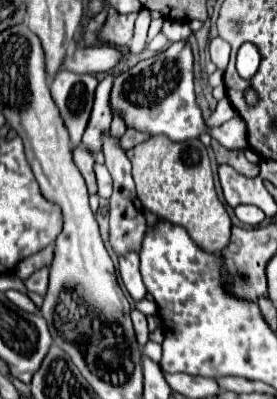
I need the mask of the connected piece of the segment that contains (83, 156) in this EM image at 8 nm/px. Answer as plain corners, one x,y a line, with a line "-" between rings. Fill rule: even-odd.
78,144
74,148
74,162
80,168
80,172
84,174
84,180
88,184
88,192
94,194
96,192
96,174
94,174
94,154
84,146

